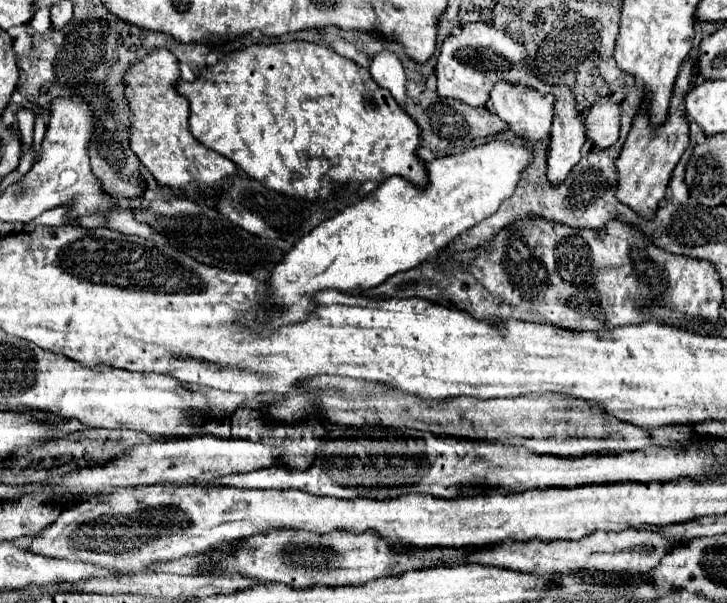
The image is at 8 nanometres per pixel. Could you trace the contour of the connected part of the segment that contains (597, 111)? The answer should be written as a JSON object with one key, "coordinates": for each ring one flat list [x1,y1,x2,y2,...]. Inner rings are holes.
{"coordinates":[[600,98,584,116,586,140,598,148,608,148,618,140,620,132,620,106,610,98]]}

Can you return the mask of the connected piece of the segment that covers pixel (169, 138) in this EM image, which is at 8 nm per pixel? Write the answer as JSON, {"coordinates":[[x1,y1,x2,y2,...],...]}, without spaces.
{"coordinates":[[156,50,144,58,144,62,138,62,132,66,132,70,124,76,126,86,130,88,132,96,128,98,130,110,132,110,132,132,130,132,130,148,140,158,140,162,152,172,156,182,160,186,168,186,174,190,188,190,188,194,196,194,196,190,204,190,208,198,212,196,212,190,224,182,224,178,230,178,232,174,238,174,238,168,234,162,230,162,226,156,206,148,200,144,188,130,188,112,190,102,178,94,176,82,180,80,180,66,174,54,168,50]]}

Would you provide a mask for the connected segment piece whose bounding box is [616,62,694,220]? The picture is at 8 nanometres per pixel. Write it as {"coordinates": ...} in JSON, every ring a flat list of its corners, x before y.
{"coordinates":[[686,62,676,80,668,120,658,130,656,128,652,130,648,116,644,112,638,112,632,130,624,142,624,148,616,160,616,174,618,174,616,198,628,208,632,208,636,214,640,214,644,220,654,220,658,204,666,194,672,172,688,146,688,120,684,118,684,94,692,84,692,76,694,76,694,66,692,62]]}

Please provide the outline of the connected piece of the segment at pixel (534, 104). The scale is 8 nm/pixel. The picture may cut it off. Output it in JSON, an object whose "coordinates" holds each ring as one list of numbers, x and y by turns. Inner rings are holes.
{"coordinates":[[498,82,492,92,490,92,490,100,492,100,492,110,498,118,502,118,510,130,516,136,526,138,528,142,544,142,550,136,550,126,552,126,552,94,542,96,540,92,532,90,532,88,522,88,522,86,512,86,508,82]]}

